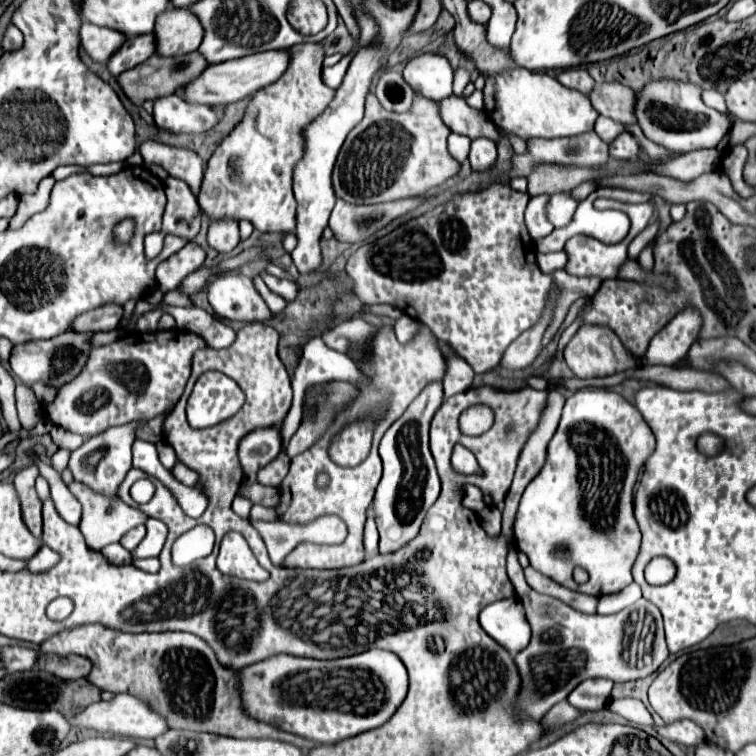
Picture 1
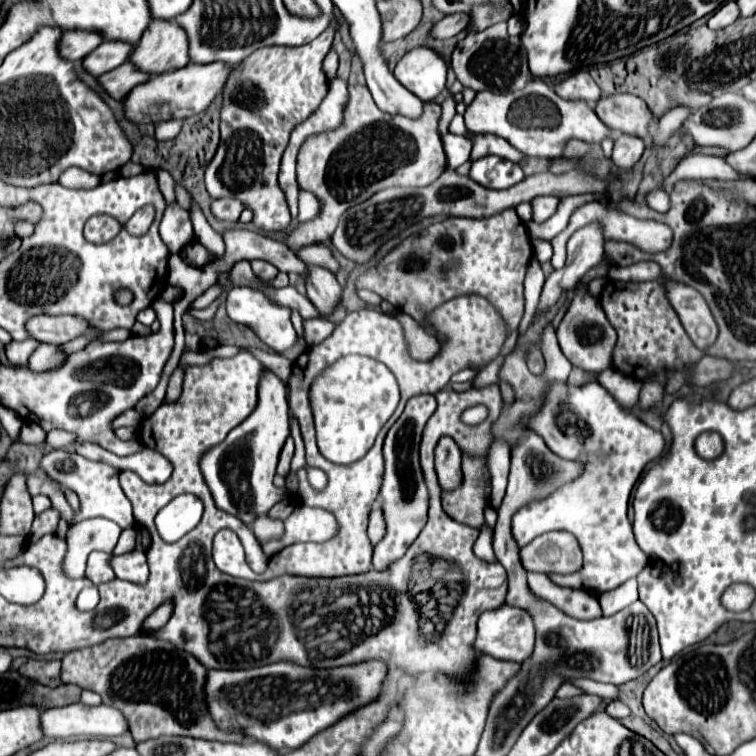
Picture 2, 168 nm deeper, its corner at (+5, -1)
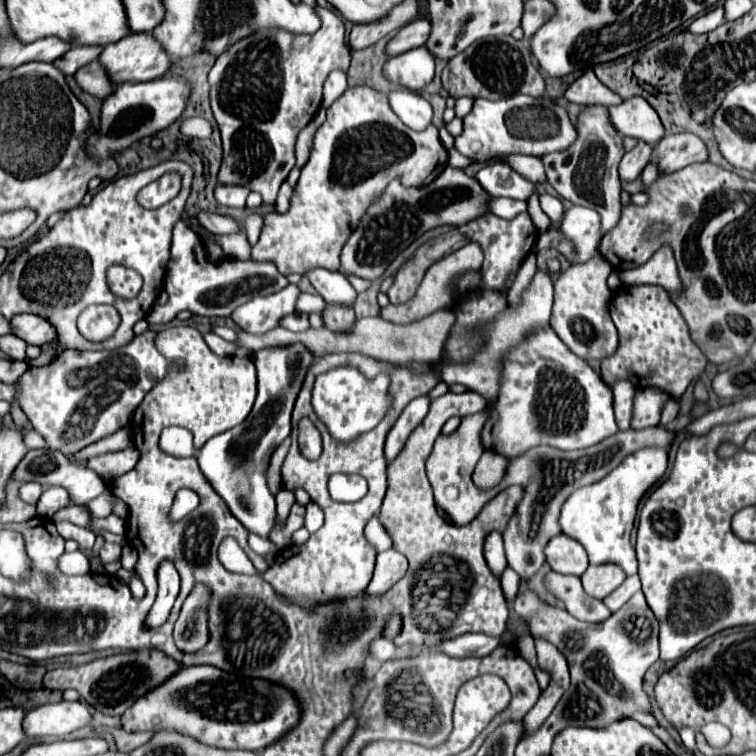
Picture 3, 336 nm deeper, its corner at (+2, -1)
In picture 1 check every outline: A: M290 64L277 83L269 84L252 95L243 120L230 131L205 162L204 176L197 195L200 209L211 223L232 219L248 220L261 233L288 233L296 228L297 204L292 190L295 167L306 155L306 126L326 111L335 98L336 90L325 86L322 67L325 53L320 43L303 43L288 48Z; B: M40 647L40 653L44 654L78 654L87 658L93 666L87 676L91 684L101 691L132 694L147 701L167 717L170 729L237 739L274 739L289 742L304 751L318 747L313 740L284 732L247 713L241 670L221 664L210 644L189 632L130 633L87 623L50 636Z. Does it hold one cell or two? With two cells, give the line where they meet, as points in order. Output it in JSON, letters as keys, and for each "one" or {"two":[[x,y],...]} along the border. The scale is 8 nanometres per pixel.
{"A":"one","B":"one"}

